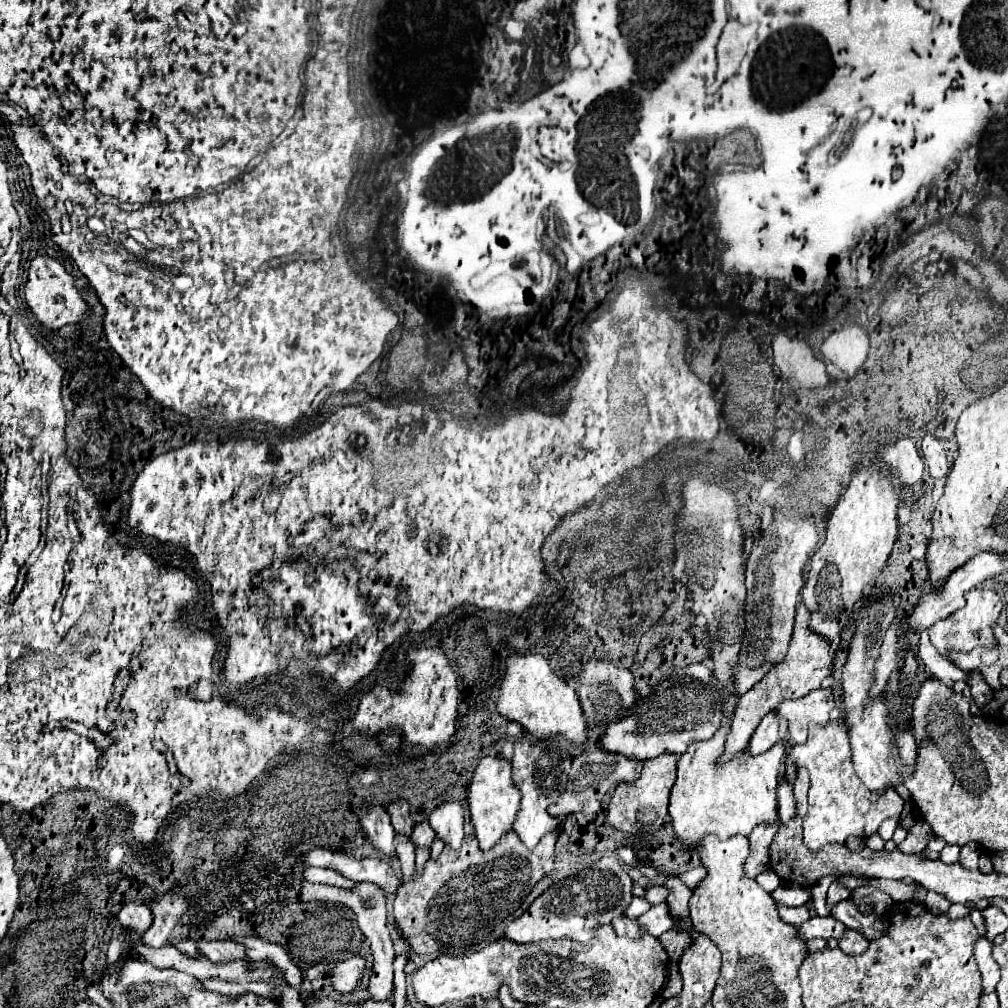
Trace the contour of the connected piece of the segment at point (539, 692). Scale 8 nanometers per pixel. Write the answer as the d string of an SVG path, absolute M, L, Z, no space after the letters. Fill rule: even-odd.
M523 655L509 657L505 679L501 683L501 695L497 699L497 711L519 723L527 733L539 739L551 739L553 735L565 737L569 743L585 747L587 745L587 723L581 715L581 701L573 685L559 679L543 655Z

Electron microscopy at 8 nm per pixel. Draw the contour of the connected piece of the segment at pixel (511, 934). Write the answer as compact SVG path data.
M605 855L593 867L555 883L545 893L541 893L519 919L509 923L509 927L505 929L505 937L517 943L541 939L573 939L579 943L589 943L599 925L607 925L615 917L625 915L631 899L631 877L621 867L615 855Z

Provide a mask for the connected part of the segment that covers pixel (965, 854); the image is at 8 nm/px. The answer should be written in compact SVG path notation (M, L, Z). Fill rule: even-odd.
M963 845L961 847L961 855L959 855L959 863L965 869L977 869L977 861L979 861L979 845Z

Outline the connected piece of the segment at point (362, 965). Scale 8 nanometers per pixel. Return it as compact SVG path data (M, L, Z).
M353 957L349 961L341 961L335 965L331 977L337 977L337 991L353 991L367 969L367 961L361 957Z

